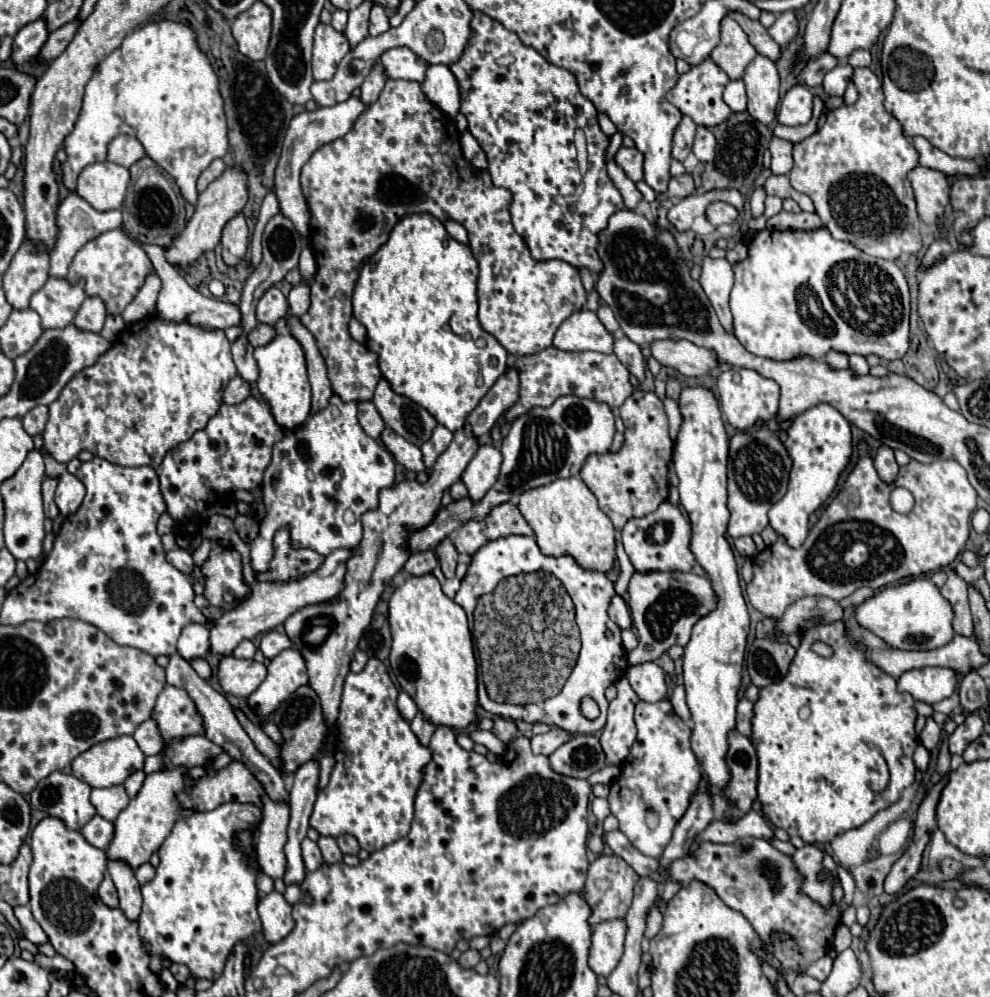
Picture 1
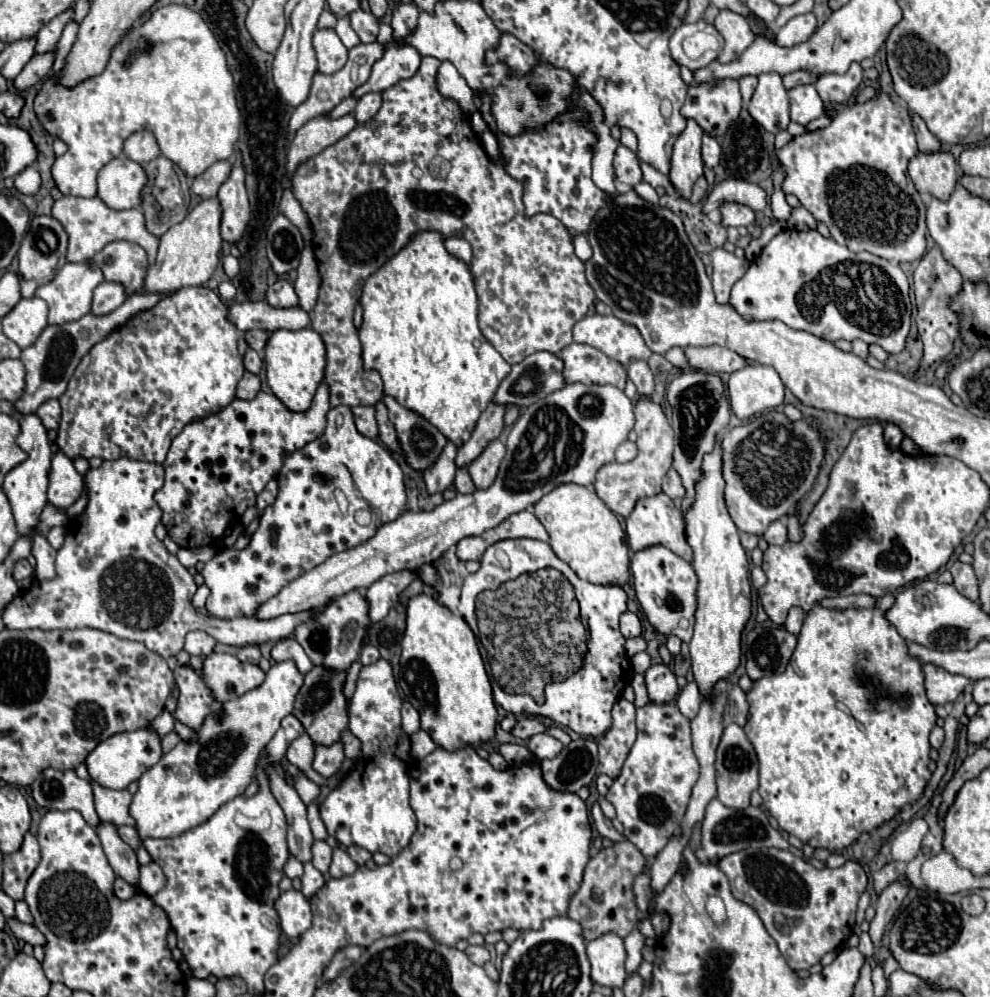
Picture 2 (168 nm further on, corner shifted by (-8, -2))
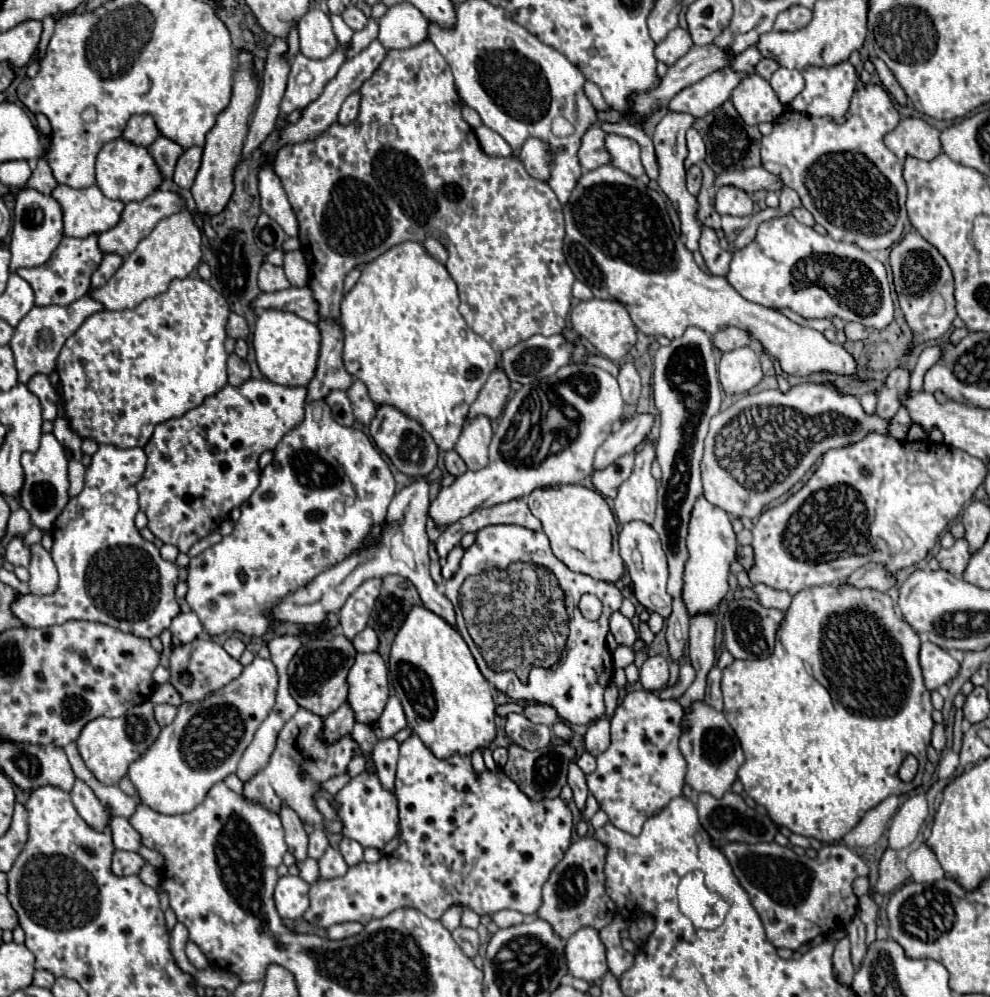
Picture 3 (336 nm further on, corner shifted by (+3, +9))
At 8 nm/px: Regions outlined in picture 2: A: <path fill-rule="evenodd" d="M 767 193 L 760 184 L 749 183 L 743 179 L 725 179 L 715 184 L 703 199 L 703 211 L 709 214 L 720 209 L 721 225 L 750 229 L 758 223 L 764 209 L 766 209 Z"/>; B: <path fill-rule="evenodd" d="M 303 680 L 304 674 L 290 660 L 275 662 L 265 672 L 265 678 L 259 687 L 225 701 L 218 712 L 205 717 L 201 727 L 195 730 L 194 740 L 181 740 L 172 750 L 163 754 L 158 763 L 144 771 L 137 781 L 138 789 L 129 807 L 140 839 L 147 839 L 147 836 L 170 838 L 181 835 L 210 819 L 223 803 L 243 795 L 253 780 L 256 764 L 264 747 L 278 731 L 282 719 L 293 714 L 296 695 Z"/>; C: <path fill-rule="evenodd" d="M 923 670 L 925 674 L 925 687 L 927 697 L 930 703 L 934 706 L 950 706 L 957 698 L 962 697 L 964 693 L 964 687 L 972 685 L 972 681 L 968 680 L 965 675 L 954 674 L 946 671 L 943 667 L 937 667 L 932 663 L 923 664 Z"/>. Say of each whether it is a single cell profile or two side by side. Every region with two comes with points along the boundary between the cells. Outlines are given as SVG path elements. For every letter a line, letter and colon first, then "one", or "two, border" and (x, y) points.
A: two, border (720, 209), (726, 202), (733, 201), (749, 206), (758, 214)
B: one
C: one

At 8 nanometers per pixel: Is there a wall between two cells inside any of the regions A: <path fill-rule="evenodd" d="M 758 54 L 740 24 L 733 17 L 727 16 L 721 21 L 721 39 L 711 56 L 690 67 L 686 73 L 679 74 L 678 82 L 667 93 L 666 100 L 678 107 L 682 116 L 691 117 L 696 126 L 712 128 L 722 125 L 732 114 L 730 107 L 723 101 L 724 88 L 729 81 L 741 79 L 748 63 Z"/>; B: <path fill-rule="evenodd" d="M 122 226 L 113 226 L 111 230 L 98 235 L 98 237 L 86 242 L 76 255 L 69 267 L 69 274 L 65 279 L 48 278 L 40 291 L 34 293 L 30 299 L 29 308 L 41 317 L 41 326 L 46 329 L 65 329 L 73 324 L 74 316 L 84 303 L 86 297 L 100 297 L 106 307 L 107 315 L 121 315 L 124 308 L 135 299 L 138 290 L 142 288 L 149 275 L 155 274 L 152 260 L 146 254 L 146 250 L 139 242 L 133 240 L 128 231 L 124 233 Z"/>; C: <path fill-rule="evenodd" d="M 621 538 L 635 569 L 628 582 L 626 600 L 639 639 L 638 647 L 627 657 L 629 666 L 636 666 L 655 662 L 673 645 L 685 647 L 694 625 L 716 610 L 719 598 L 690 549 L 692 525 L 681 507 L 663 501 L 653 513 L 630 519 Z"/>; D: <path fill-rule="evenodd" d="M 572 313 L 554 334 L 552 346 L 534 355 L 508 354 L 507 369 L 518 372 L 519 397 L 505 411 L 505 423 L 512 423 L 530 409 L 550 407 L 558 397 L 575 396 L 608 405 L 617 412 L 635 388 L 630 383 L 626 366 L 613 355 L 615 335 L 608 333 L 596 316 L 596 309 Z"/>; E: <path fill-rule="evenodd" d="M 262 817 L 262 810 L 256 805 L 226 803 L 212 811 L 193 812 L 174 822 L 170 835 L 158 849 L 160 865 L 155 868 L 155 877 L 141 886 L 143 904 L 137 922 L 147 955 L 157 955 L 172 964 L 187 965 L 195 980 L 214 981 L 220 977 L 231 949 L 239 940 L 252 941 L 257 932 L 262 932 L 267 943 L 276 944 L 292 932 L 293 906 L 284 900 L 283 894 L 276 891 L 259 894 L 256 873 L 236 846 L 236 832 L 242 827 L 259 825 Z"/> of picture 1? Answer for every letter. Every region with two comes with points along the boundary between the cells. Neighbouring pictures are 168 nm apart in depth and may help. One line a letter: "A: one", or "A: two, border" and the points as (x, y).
A: two, border (711, 56), (721, 68), (730, 80)
B: two, border (66, 278), (72, 284), (80, 281), (86, 296)
C: two, border (635, 572), (681, 571), (706, 577)
D: two, border (552, 346), (562, 350), (593, 350), (612, 354)
E: two, border (260, 895), (256, 909), (261, 931)

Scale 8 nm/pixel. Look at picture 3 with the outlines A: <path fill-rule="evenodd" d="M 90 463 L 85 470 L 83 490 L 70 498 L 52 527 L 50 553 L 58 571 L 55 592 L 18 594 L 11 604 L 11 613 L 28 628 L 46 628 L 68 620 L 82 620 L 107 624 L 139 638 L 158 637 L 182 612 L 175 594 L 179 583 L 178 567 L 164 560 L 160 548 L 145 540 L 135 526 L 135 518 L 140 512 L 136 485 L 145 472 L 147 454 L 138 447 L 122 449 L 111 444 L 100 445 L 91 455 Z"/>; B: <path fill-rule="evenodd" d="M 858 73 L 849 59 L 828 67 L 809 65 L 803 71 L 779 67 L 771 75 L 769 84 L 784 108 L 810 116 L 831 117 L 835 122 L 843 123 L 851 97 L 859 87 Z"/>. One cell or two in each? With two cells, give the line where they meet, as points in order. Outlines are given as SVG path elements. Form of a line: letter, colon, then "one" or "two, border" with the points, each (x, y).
A: one
B: two, border (802, 71), (804, 79), (803, 88), (790, 102), (789, 107)

